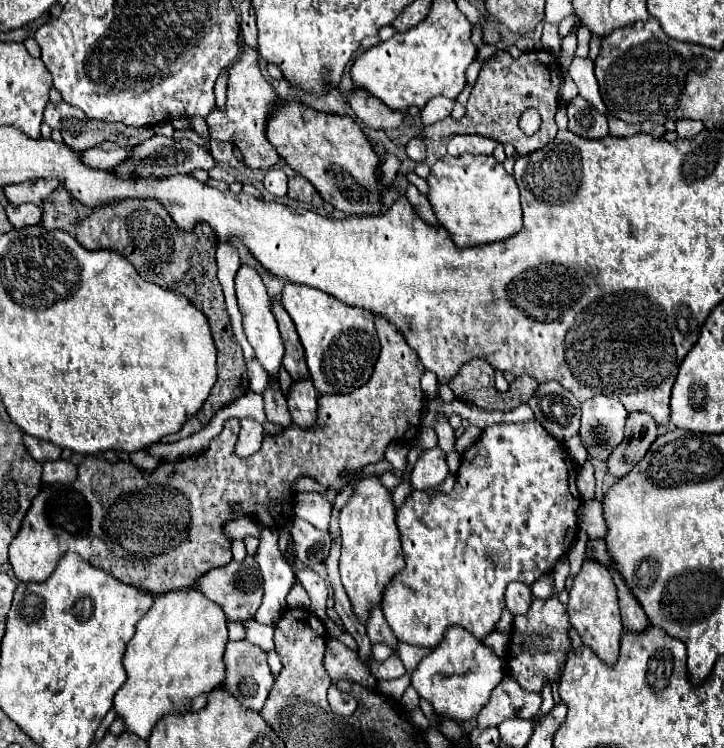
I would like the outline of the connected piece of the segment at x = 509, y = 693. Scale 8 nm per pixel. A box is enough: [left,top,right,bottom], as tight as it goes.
[478,676,542,728]

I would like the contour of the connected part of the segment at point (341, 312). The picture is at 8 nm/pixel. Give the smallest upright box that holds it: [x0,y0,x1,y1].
[282,282,380,394]

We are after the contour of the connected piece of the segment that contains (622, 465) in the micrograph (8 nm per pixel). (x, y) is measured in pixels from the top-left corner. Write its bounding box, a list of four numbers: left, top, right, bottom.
[606,412,658,478]

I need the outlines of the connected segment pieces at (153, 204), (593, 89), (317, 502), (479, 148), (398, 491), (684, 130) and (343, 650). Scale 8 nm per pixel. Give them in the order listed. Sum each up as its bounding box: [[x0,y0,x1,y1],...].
[[76,200,248,442],[568,58,606,114],[293,492,332,530],[448,134,496,156],[392,480,412,508],[676,120,704,138],[324,640,376,688]]

